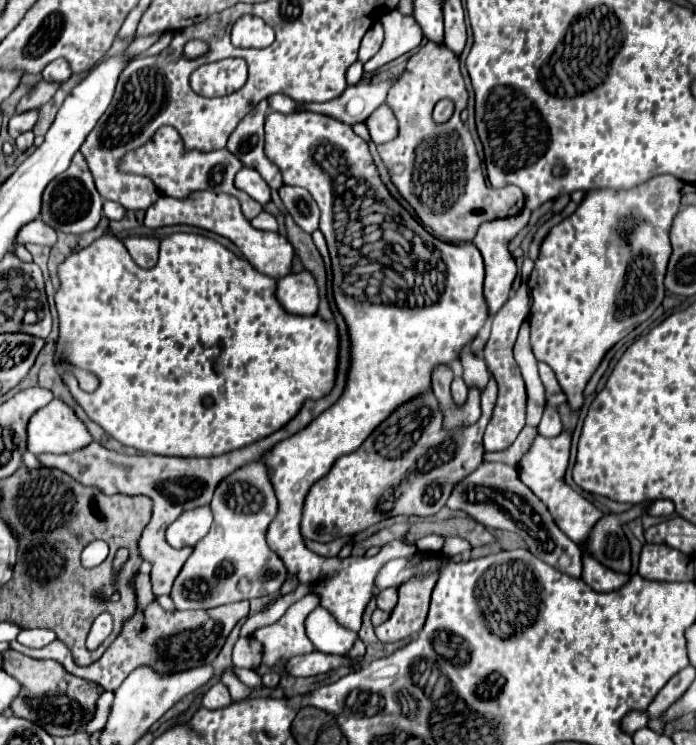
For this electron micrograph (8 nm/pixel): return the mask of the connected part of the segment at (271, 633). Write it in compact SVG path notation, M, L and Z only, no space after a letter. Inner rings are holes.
M306 594L294 602L278 622L256 630L256 638L264 646L262 664L268 670L272 670L278 662L286 662L292 656L310 654L314 650L314 644L304 634L304 620L318 602L320 600L316 600L314 594Z

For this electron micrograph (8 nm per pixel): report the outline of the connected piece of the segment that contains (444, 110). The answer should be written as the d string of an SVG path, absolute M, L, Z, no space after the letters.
M442 100L436 110L434 110L434 122L436 124L444 124L446 120L450 120L450 116L454 114L454 104L448 100Z

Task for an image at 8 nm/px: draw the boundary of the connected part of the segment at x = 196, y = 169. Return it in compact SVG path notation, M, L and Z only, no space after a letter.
M160 128L160 132L156 132L156 136L150 140L150 144L140 146L140 150L136 150L136 152L128 152L128 156L124 156L120 166L124 168L124 172L148 176L156 184L158 192L164 196L182 200L182 198L188 198L192 192L214 190L214 192L226 192L226 194L236 196L242 204L242 214L248 220L252 220L254 216L258 216L262 212L262 206L256 200L252 200L246 192L242 192L234 186L234 176L242 168L242 162L236 160L236 156L232 156L226 148L212 150L212 152L186 150L182 138L174 136L174 128Z

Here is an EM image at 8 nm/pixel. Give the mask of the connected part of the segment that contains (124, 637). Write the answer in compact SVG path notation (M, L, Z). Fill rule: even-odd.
M148 574L132 576L132 590L136 594L136 604L144 604L144 606L140 606L132 614L132 618L128 618L124 622L124 630L118 634L118 638L106 648L102 658L98 658L90 666L76 666L70 656L69 648L58 639L40 650L20 646L20 642L16 642L16 640L10 642L10 648L26 654L30 658L52 658L52 660L60 662L74 676L90 680L104 690L114 692L126 676L138 666L152 666L152 668L156 668L156 672L170 674L170 672L182 672L188 668L210 664L222 650L228 634L238 624L238 620L248 616L248 602L224 604L224 606L212 608L212 610L166 612L166 610L162 610L162 606L158 604L158 600L152 592ZM198 660L200 660L200 664L198 664Z

